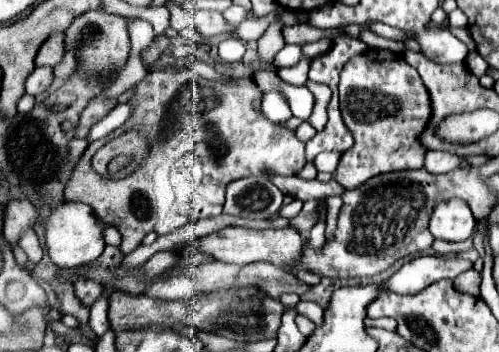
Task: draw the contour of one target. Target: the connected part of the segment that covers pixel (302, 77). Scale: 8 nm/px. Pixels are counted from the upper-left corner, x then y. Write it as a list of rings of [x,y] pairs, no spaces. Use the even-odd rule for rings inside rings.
[[[301,54],[301,60],[299,60],[295,66],[291,66],[291,68],[281,68],[281,70],[279,70],[279,76],[281,76],[283,80],[295,84],[295,86],[303,86],[303,84],[307,82],[309,62],[311,62],[311,58],[305,56],[305,54]]]

